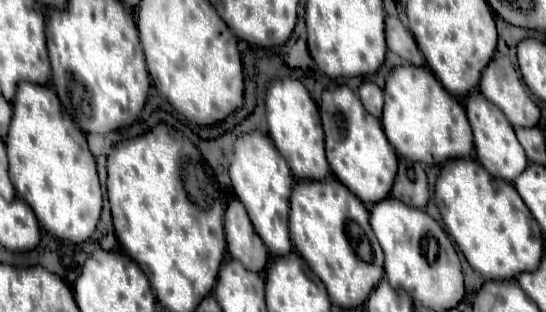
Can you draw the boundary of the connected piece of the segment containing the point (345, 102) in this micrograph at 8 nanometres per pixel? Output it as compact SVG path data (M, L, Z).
M348 85L322 93L320 117L326 135L326 157L336 179L354 195L360 195L362 203L378 203L388 197L398 171L398 155L388 143L380 119L364 109Z

